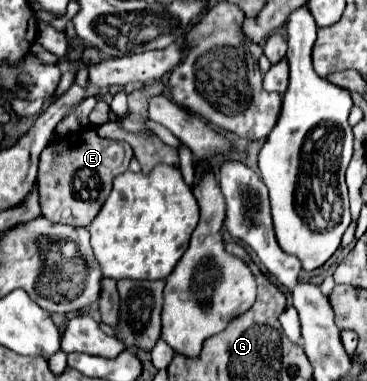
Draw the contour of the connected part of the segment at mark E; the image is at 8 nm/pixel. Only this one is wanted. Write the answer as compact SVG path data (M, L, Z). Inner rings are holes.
M86 126L76 134L54 138L40 156L38 194L42 216L50 222L88 226L106 202L116 174L128 170L130 158L132 148L128 142L102 138L94 126Z

